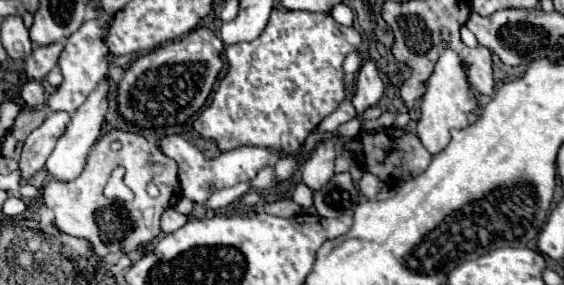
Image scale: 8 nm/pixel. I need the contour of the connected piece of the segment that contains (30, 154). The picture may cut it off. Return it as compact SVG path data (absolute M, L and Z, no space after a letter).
M54 111L44 119L40 127L36 127L28 135L24 149L22 149L22 157L20 157L22 179L34 177L34 173L44 167L46 157L52 153L60 135L64 135L68 123L70 123L70 113Z

